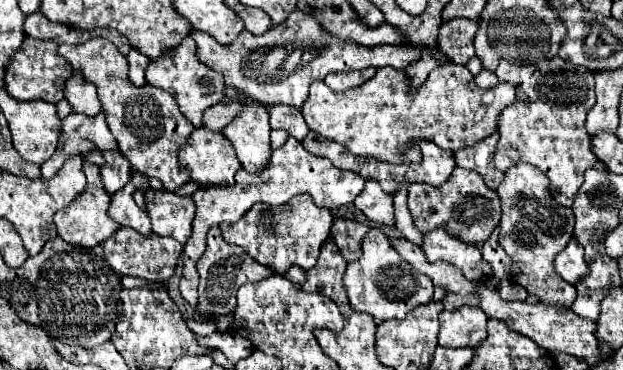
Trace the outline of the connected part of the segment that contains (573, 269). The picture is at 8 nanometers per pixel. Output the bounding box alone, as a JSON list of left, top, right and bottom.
[555,237,589,285]

